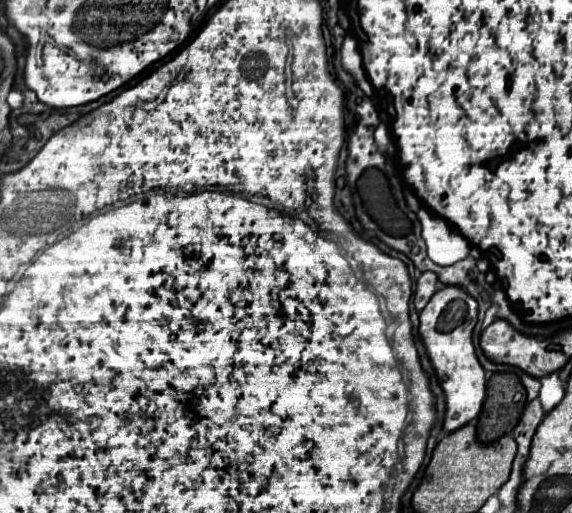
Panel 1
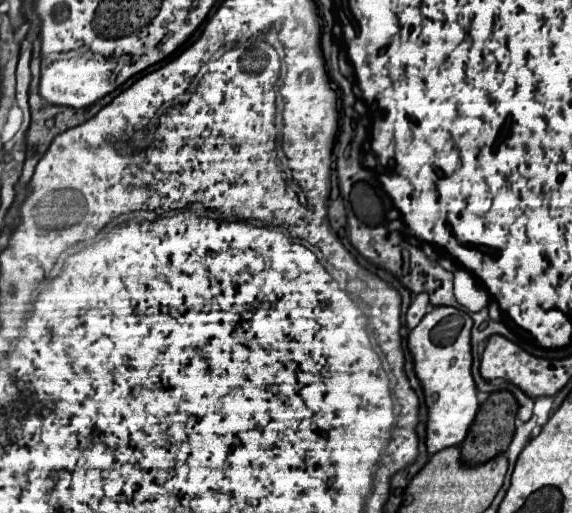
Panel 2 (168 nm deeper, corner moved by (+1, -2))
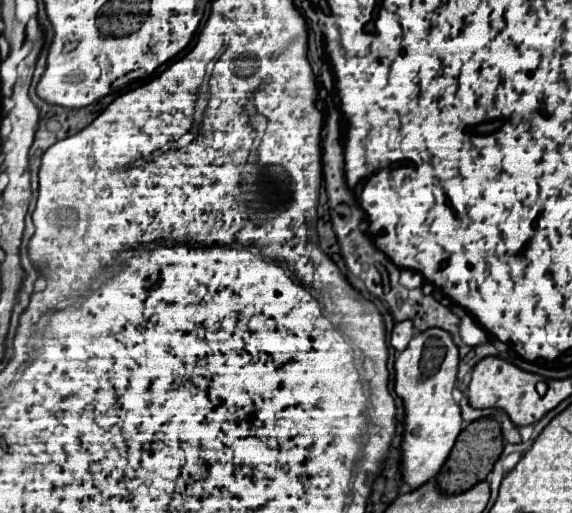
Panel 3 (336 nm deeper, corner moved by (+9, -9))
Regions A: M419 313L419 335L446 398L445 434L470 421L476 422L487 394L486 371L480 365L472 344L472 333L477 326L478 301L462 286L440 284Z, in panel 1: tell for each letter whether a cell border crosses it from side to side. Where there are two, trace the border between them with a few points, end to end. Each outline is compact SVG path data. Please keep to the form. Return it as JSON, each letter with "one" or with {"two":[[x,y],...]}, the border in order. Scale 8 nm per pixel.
{"A":"one"}

